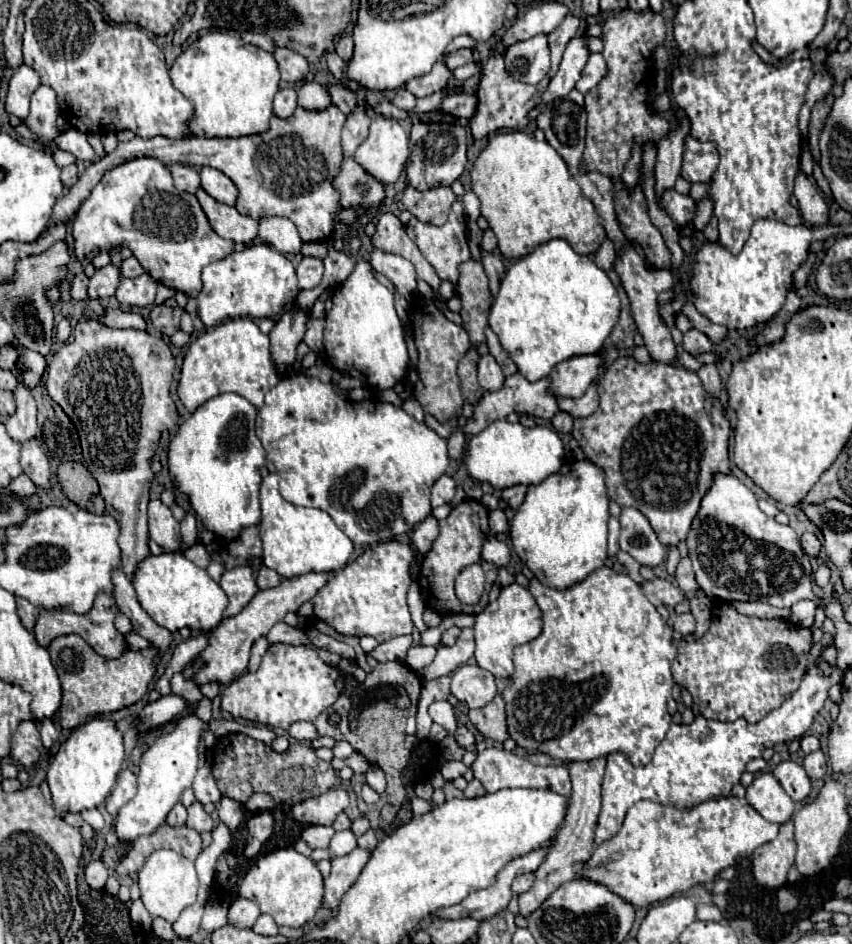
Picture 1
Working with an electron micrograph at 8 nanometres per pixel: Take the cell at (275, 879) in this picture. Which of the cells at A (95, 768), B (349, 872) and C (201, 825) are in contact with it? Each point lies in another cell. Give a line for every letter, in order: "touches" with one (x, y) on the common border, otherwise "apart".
A: apart
B: touches (323, 892)
C: apart

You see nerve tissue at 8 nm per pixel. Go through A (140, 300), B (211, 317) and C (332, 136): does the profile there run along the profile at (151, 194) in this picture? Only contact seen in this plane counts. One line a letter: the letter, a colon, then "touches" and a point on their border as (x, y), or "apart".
A: touches (152, 277)
B: touches (207, 265)
C: touches (112, 169)

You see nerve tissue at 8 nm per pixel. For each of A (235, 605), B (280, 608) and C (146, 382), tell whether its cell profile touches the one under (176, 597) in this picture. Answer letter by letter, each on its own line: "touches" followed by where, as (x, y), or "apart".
A: touches (226, 597)
B: touches (217, 625)
C: touches (137, 563)

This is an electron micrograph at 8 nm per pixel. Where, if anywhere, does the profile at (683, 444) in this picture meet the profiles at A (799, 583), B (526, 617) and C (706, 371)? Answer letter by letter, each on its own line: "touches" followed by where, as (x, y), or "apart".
A: touches (701, 501)
B: apart
C: touches (704, 388)

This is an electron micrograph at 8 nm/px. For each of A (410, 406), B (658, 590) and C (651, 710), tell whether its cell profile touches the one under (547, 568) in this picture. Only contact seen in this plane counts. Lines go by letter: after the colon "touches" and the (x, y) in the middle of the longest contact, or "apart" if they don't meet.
A: apart
B: apart
C: touches (569, 585)

